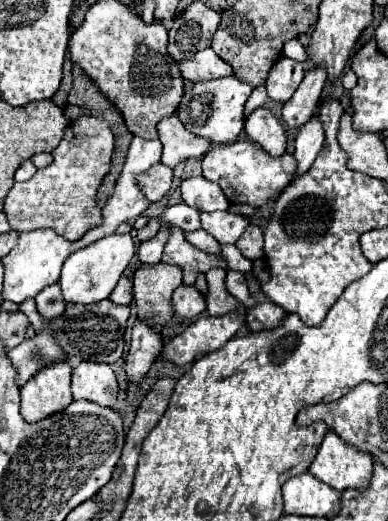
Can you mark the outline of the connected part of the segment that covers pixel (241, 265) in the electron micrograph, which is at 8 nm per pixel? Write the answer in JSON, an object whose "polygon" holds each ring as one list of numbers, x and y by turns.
{"polygon":[[222,246,222,250,224,250,224,260,228,264,228,270,236,270,242,274,252,272,252,262,246,260,236,246]]}

